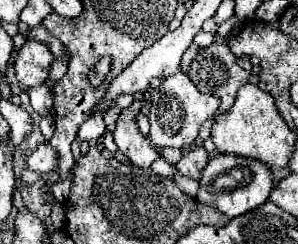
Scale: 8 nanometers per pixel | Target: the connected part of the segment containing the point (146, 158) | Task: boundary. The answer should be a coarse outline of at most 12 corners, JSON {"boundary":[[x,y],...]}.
{"boundary":[[140,105],[118,115],[114,143],[138,167],[160,159],[138,131]]}

